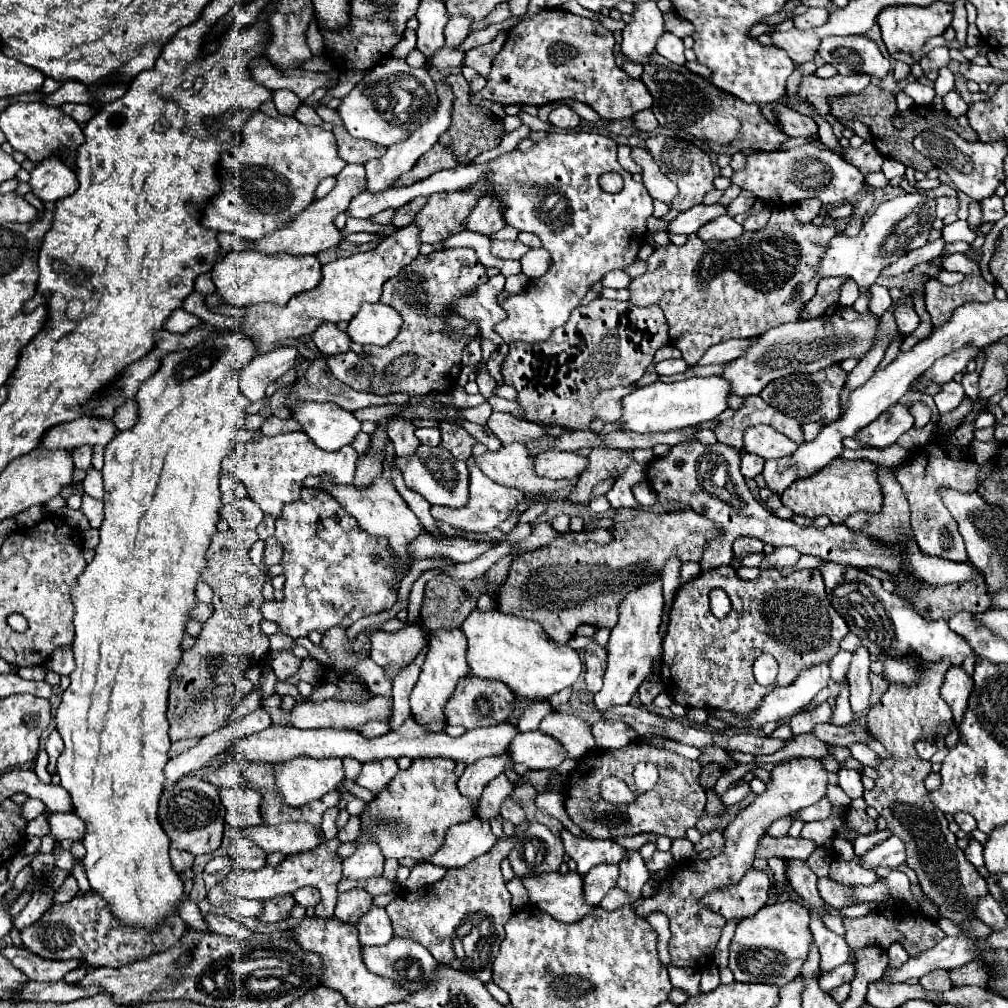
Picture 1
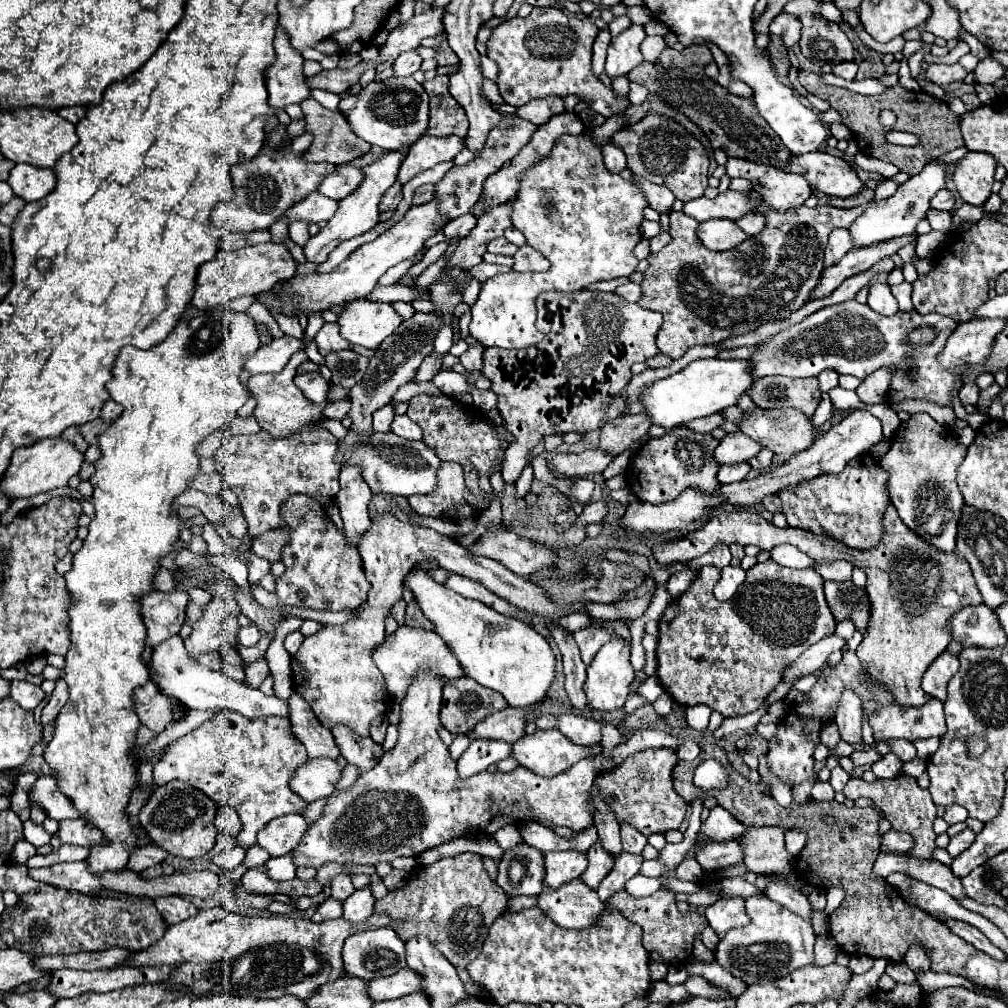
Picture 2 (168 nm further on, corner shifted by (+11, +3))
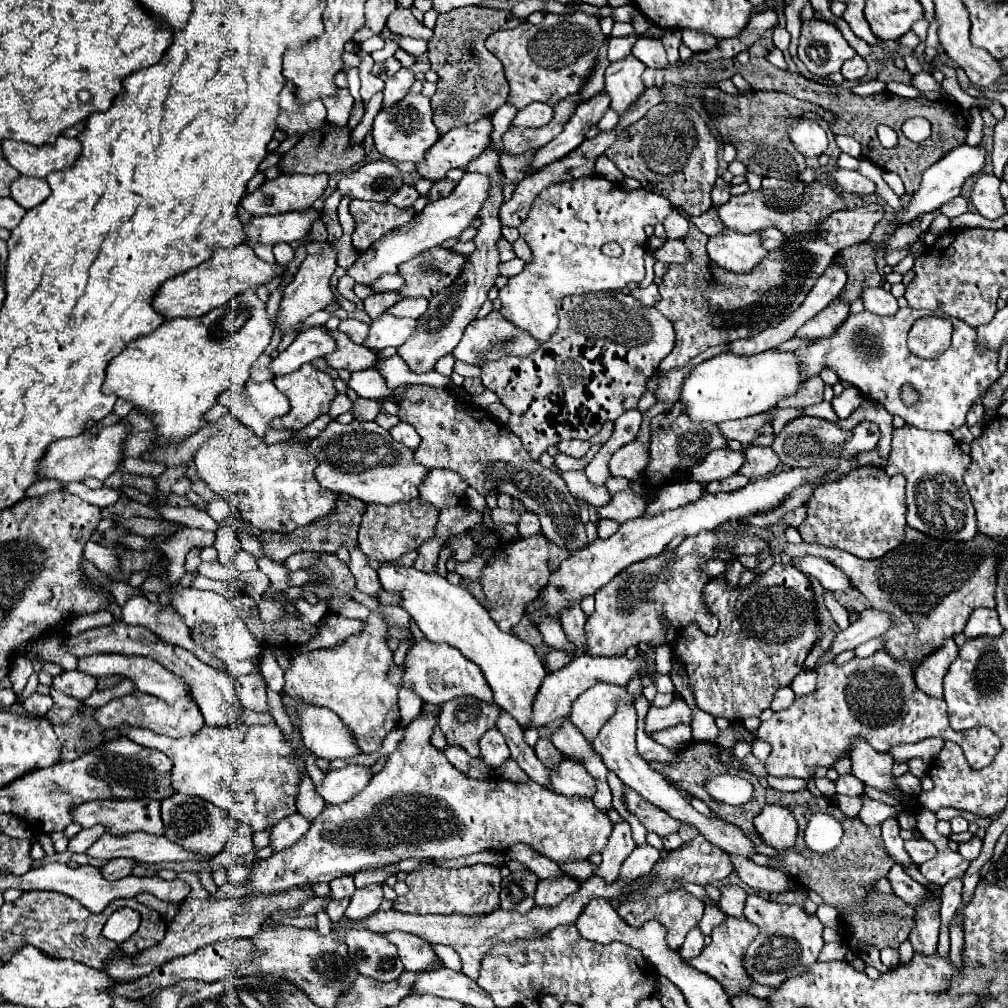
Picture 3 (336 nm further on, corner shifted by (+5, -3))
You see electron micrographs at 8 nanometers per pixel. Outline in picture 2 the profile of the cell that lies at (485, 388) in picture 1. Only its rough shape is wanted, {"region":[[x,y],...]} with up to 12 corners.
{"region":[[470,346],[460,362],[470,372],[482,370],[482,350]]}

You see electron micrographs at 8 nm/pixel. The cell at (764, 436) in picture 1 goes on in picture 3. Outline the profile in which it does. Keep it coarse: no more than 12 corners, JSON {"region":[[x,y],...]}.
{"region":[[714,450],[688,480],[710,484],[736,474],[742,452]]}

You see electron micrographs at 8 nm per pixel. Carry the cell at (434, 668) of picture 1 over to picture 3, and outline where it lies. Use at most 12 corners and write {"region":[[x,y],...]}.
{"region":[[420,714],[384,770],[258,860],[248,896],[522,842],[602,854],[592,800],[474,780]]}

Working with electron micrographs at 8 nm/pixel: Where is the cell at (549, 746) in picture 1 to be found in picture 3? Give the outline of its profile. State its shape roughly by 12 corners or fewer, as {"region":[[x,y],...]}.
{"region":[[560,760],[550,772],[552,790],[564,796],[592,798],[594,778],[584,766]]}

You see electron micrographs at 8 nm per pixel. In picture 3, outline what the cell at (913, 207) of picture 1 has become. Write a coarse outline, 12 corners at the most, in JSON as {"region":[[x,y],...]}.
{"region":[[960,144],[924,172],[898,214],[906,224],[940,208],[984,168],[982,146]]}

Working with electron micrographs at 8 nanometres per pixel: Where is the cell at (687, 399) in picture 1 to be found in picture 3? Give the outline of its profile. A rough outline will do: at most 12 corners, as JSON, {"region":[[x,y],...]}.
{"region":[[724,352],[680,402],[692,422],[768,412],[804,378],[794,352]]}

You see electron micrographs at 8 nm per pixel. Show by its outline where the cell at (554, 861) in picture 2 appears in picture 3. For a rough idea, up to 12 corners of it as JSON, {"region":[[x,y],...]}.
{"region":[[566,874],[540,880],[534,904],[558,906],[580,884]]}

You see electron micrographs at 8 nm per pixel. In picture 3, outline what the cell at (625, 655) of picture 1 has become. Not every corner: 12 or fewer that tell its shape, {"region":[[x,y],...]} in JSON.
{"region":[[598,682],[576,702],[570,720],[588,742],[614,714],[626,688]]}

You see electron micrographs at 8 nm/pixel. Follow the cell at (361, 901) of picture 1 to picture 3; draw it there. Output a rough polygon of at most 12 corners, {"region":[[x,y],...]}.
{"region":[[340,876],[330,882],[332,898],[350,898],[354,878]]}

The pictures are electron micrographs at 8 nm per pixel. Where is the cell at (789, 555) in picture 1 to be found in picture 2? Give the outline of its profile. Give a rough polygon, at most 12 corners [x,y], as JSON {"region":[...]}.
{"region":[[792,544],[776,546],[770,558],[780,566],[810,568],[812,560]]}

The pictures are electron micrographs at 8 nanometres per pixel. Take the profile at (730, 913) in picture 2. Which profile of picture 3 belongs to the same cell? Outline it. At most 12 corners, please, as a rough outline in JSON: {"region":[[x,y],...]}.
{"region":[[728,916],[688,960],[730,998],[750,994],[744,950],[758,930]]}

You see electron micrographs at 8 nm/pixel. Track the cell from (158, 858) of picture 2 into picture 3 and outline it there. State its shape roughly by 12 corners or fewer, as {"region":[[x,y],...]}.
{"region":[[128,858],[108,860],[100,872],[108,880],[130,876],[136,866]]}

